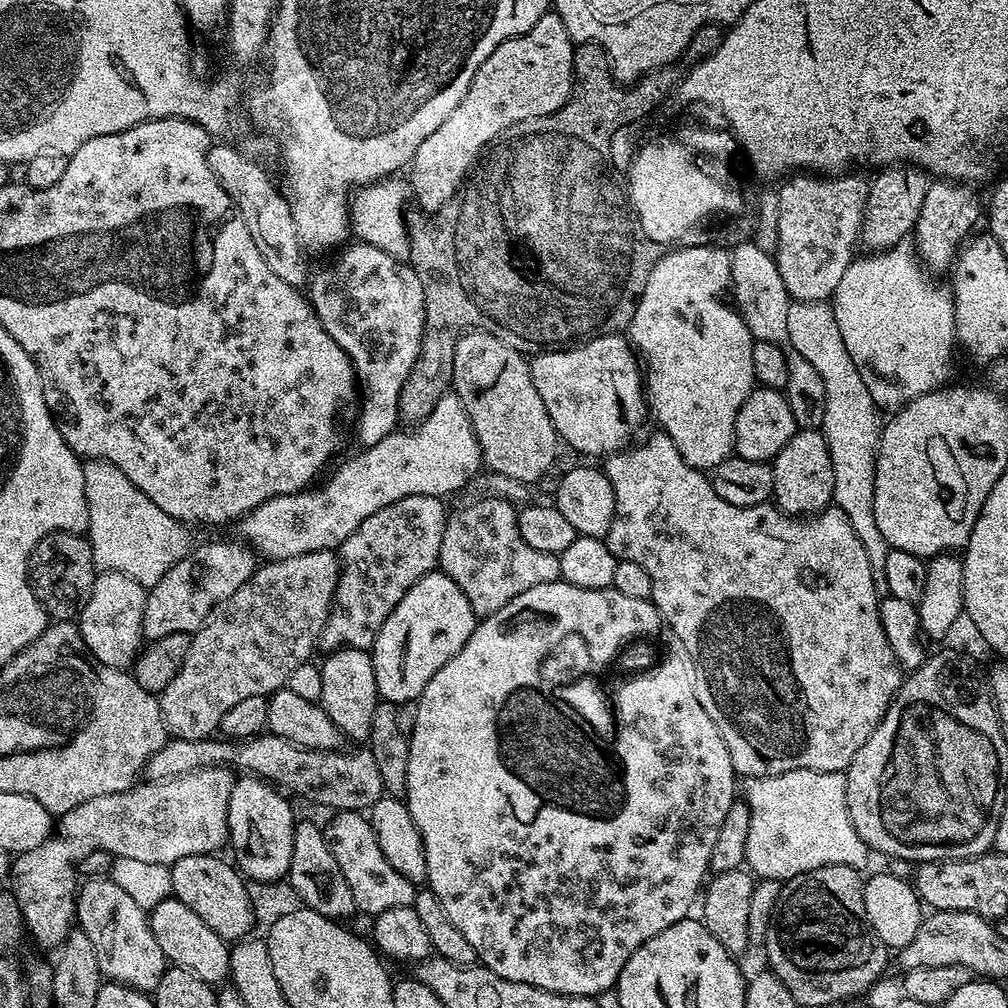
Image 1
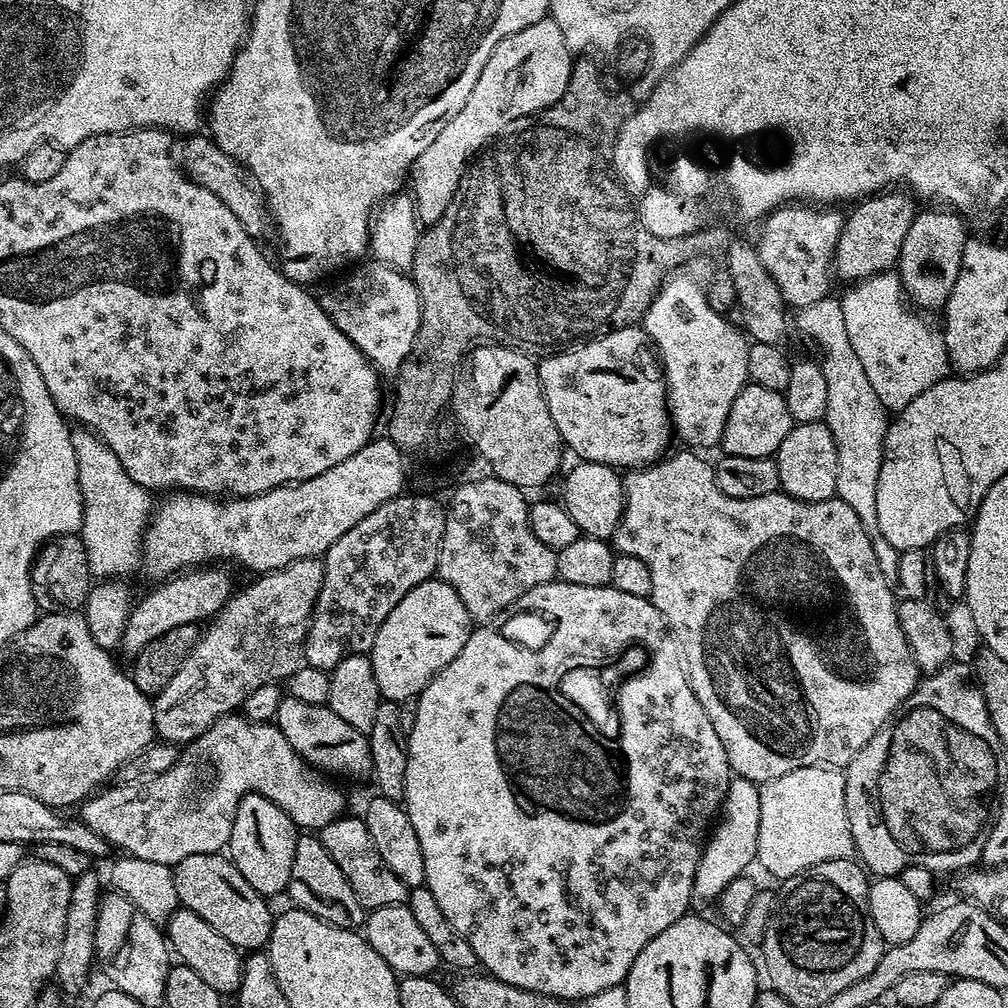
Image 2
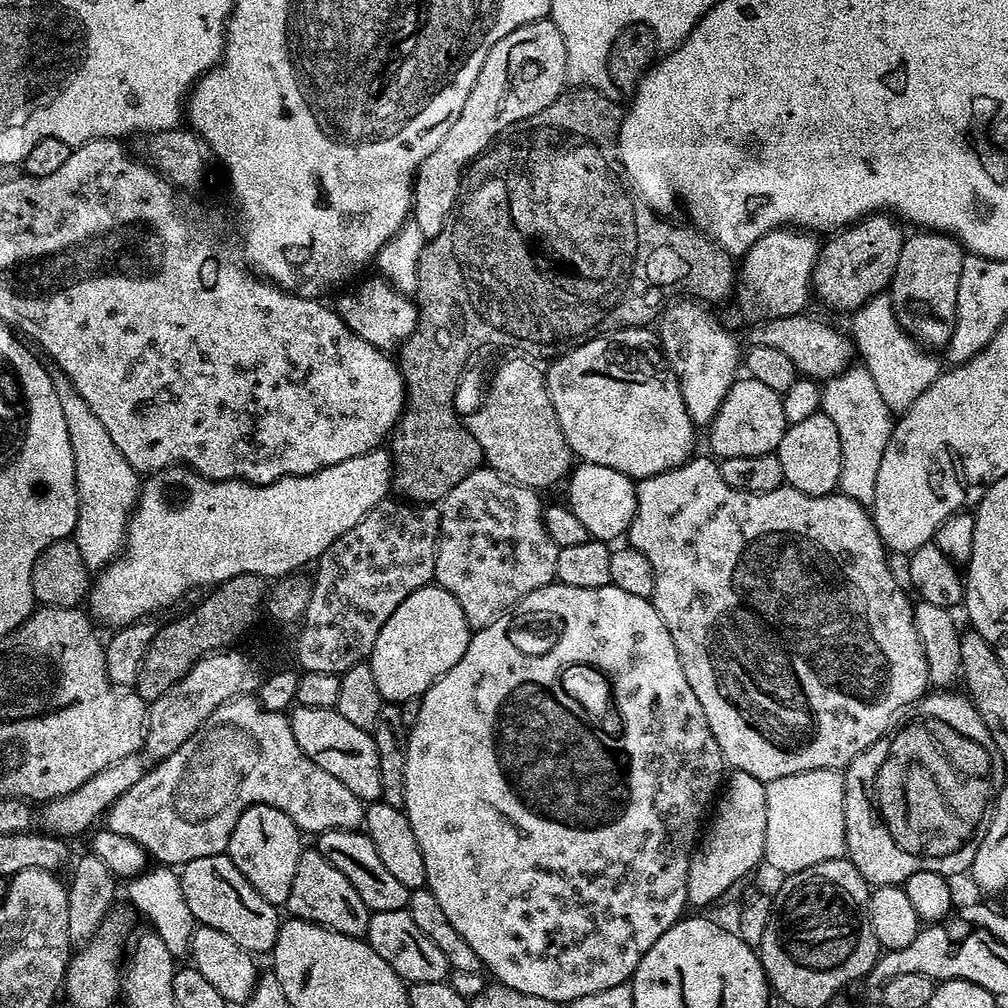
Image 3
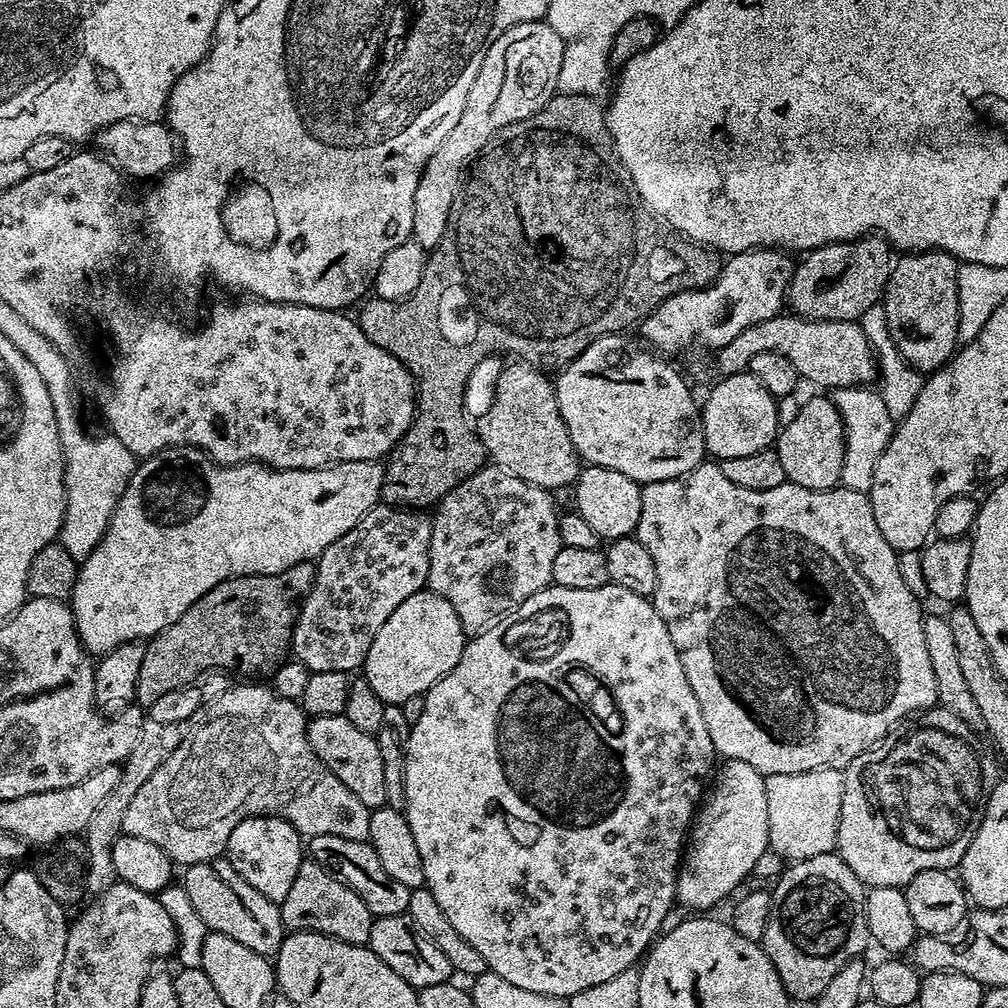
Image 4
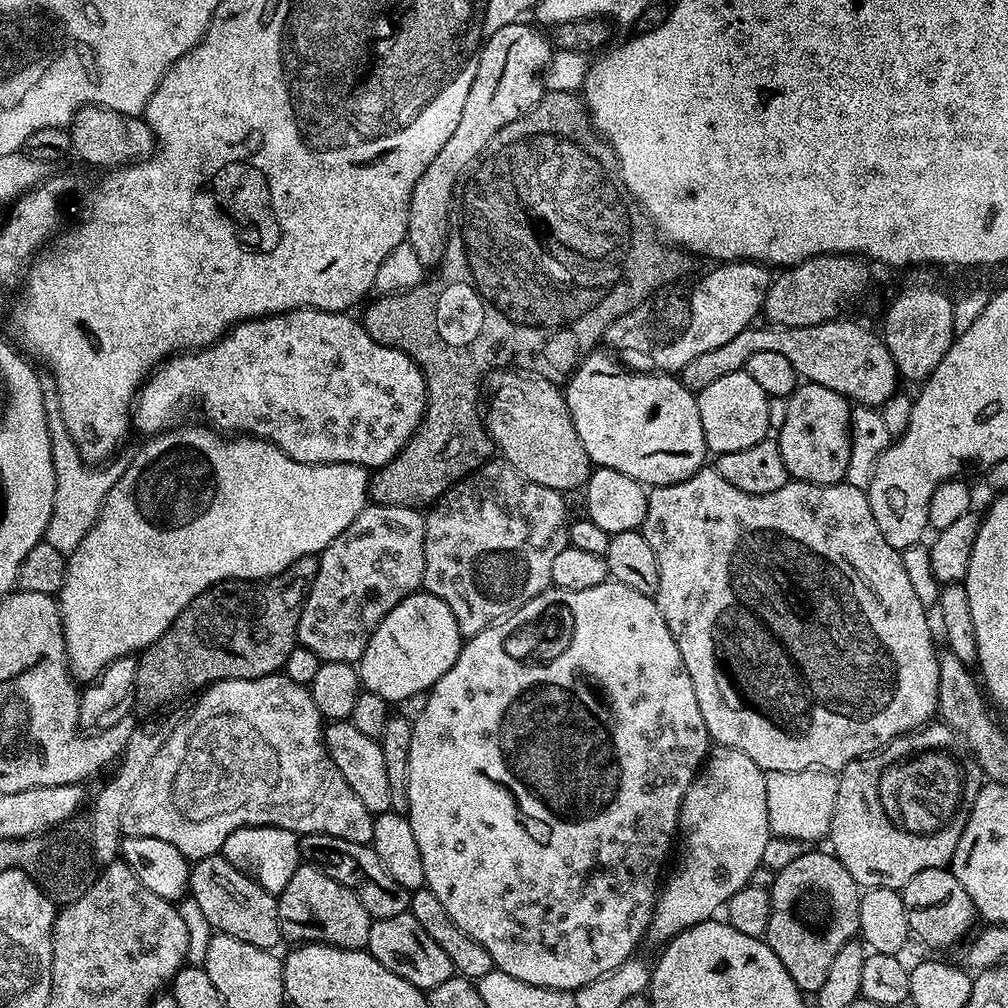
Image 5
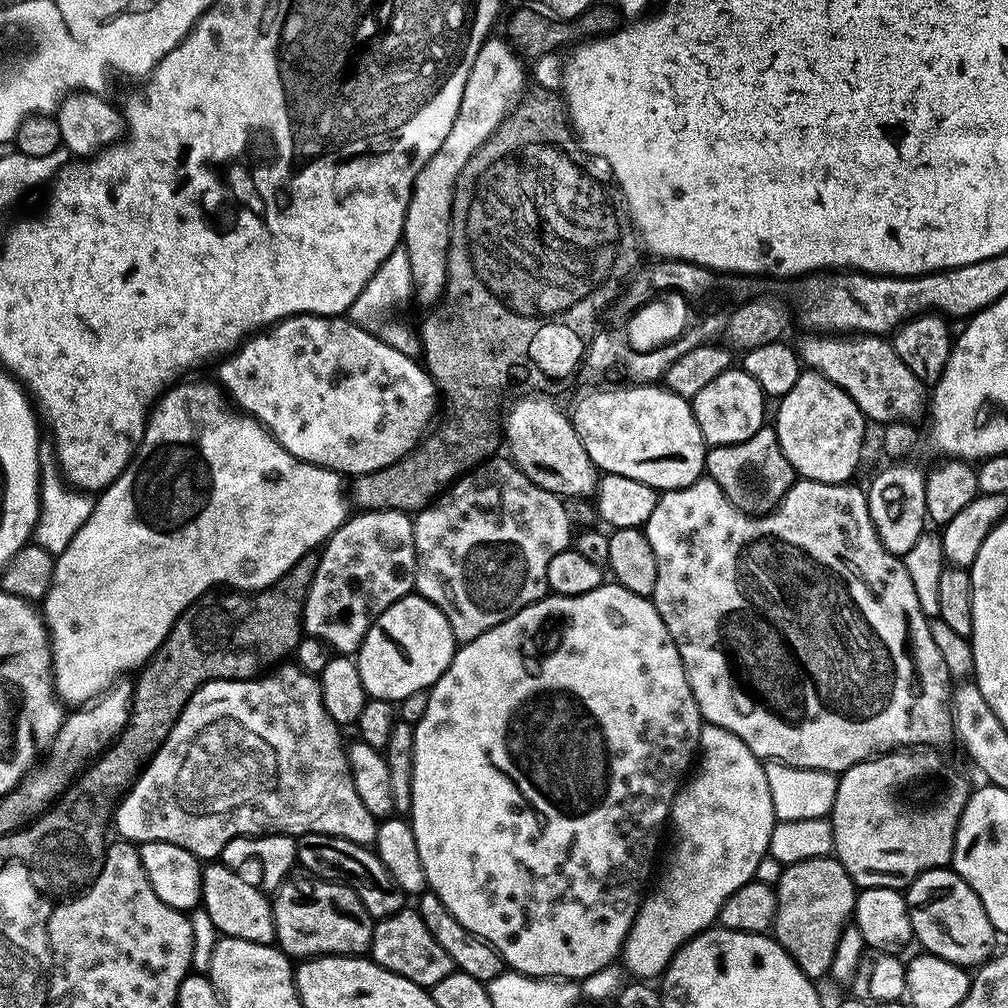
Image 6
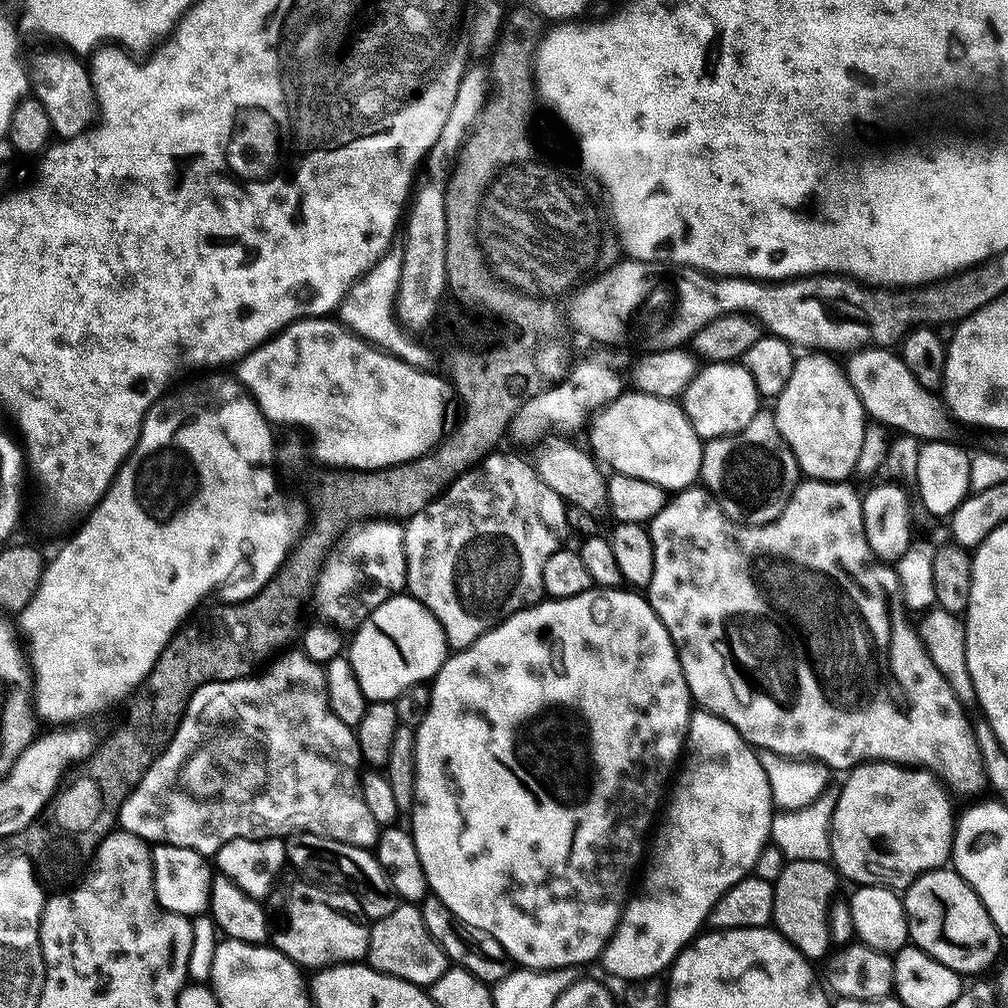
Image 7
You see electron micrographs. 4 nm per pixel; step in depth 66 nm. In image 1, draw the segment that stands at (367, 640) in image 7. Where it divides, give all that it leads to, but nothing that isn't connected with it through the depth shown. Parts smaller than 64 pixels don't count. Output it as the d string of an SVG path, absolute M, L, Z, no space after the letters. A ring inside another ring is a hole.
M428 572L421 580L414 582L402 602L394 606L390 618L382 622L382 630L378 630L378 638L370 650L381 701L399 706L411 700L419 700L430 678L434 678L434 674L438 674L438 670L442 670L442 666L446 666L446 662L450 662L450 658L454 658L454 654L458 654L458 650L466 646L477 623L478 617L470 602L466 602L466 594L462 594L462 590L458 590L455 582L444 572Z

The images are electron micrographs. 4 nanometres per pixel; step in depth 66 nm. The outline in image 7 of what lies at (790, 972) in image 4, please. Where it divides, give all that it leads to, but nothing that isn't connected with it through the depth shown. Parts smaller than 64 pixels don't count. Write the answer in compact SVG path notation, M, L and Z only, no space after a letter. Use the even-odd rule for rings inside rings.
M790 860L783 865L785 868L781 870L780 877L775 877L774 880L774 914L772 915L772 924L774 925L777 932L781 936L786 937L792 945L800 951L801 955L805 957L809 962L817 962L828 952L828 947L833 947L834 941L832 939L832 925L830 923L830 909L833 907L834 899L832 895L836 892L836 880L838 881L838 873L829 861L826 860Z

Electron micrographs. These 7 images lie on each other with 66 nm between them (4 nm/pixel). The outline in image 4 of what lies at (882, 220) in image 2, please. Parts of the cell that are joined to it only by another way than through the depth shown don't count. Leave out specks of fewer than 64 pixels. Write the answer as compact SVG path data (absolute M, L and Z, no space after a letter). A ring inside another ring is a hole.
M873 234L861 236L859 240L847 240L813 248L801 260L804 261L801 264L799 261L792 270L787 307L804 320L854 320L858 322L862 314L870 310L870 306L883 301L886 282L892 273L894 252L884 237Z

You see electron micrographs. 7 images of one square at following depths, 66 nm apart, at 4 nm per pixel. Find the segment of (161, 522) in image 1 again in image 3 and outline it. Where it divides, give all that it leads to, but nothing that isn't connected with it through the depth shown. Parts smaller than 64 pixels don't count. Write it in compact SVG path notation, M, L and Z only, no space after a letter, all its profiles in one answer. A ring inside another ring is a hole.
M63 375L54 379L58 403L66 416L66 430L70 430L70 446L74 450L74 478L78 496L78 518L74 539L82 552L89 573L95 574L120 555L124 547L124 535L128 532L128 517L140 495L141 477L122 458L122 450L114 446L106 426L94 418L90 406L82 402L82 396Z

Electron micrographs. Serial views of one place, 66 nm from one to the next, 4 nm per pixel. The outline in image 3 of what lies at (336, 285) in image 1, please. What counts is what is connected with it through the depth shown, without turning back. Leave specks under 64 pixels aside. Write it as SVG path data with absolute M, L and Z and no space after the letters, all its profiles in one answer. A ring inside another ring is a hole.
M383 278L376 280L361 279L352 293L341 291L334 303L334 310L370 346L380 348L382 351L391 353L399 349L408 335L414 330L417 318L417 307L405 293L399 292L393 284ZM364 280L364 281L363 281ZM344 292L344 293L343 293ZM393 348L393 349L392 349Z

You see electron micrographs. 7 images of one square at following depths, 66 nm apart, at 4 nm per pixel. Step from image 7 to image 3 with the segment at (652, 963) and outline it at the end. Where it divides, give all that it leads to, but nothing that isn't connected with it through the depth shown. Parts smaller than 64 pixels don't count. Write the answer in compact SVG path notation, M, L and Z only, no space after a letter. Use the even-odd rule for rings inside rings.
M733 771L715 801L712 814L712 821L709 824L707 821L706 831L692 854L688 871L688 902L696 910L704 910L707 904L726 895L747 872L755 870L756 863L764 860L765 781L754 778L754 774Z

